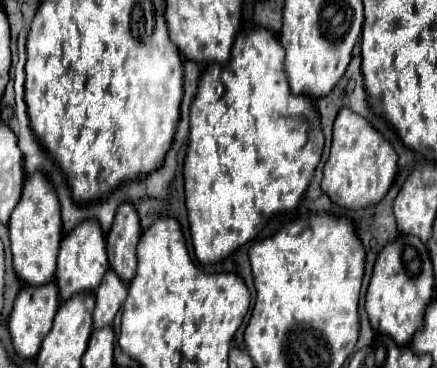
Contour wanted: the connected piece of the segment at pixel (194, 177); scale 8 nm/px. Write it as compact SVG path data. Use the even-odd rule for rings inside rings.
M255 30L237 36L229 62L219 70L219 78L217 68L209 66L201 74L201 86L191 104L191 134L183 164L191 240L201 264L219 262L253 240L261 231L265 216L295 210L321 162L325 140L319 114L309 96L297 96L289 90L281 70L283 58L285 50L277 38L267 30Z

